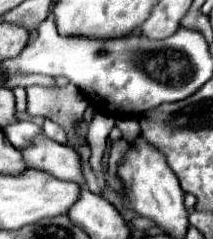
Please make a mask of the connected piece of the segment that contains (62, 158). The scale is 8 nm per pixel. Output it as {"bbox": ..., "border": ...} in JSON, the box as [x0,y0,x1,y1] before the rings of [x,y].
{"bbox":[22,135,86,185],"border":[[[38,135],[28,149],[22,149],[22,153],[28,167],[42,169],[58,179],[74,181],[78,185],[86,183],[80,155],[72,145],[62,145],[44,135]]]}

